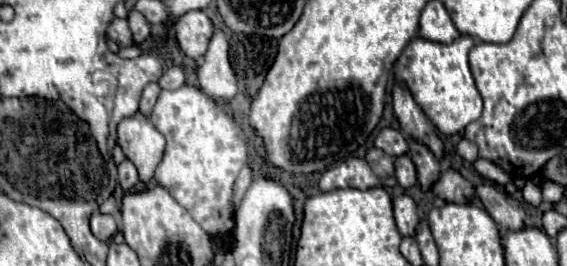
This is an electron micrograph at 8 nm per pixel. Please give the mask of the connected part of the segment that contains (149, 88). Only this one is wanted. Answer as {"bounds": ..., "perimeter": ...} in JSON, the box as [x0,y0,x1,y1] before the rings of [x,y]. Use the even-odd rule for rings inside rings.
{"bounds":[138,83,160,117],"perimeter":[[[150,83],[150,85],[146,85],[146,89],[144,89],[144,93],[142,93],[142,99],[140,99],[140,107],[138,107],[140,115],[144,115],[144,117],[150,117],[150,113],[152,113],[152,107],[154,107],[154,103],[156,103],[158,95],[160,95],[160,87],[158,87],[156,83]]]}

